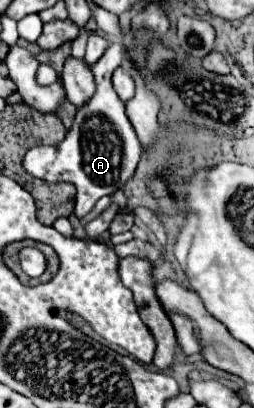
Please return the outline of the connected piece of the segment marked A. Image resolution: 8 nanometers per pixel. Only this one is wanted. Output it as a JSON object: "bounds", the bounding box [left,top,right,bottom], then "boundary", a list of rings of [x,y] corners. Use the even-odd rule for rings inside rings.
{"bounds":[23,35,143,217],"boundary":[[[89,35],[85,63],[87,65],[97,63],[91,67],[97,89],[95,89],[93,97],[83,107],[79,107],[79,111],[73,119],[73,125],[67,131],[67,137],[59,145],[33,147],[23,157],[23,169],[27,173],[31,173],[33,177],[45,179],[45,173],[49,173],[49,181],[53,181],[53,183],[65,181],[65,183],[75,185],[75,189],[77,189],[75,215],[77,217],[87,215],[101,197],[105,197],[105,195],[113,197],[113,193],[117,189],[121,189],[121,185],[125,185],[131,179],[131,175],[135,173],[137,163],[141,159],[141,151],[143,151],[143,147],[137,139],[137,133],[125,115],[125,103],[121,103],[121,99],[117,97],[117,93],[111,85],[111,75],[121,65],[121,45],[119,43],[109,45],[107,39],[103,39],[99,35]]]}

